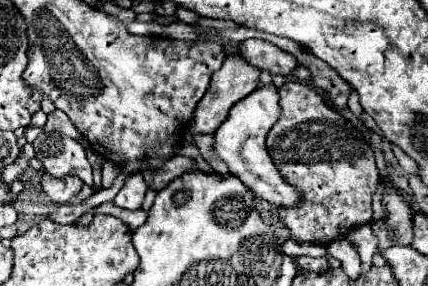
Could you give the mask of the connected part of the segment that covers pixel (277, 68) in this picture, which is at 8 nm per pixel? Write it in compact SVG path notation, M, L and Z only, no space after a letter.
M244 40L238 44L238 54L248 60L252 66L260 70L268 70L272 74L292 74L298 66L296 58L288 52L264 42L264 40Z

